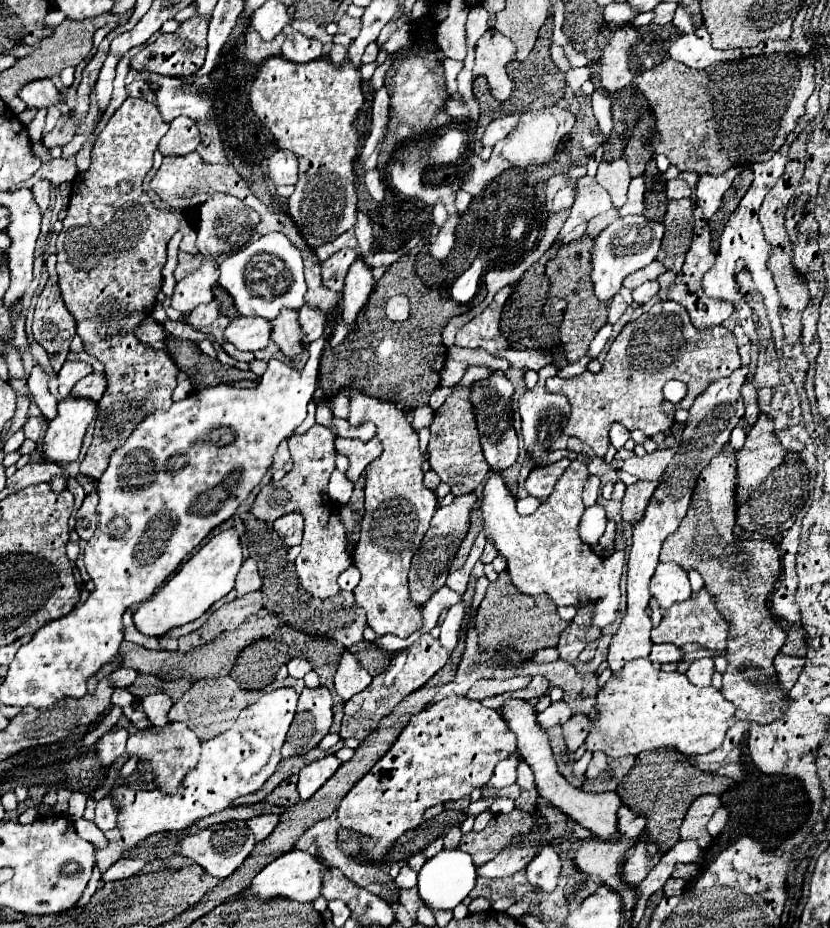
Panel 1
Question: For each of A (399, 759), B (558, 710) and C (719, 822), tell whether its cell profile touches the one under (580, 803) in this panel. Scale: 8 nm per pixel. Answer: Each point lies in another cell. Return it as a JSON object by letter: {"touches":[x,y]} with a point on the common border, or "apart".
{"A":{"touches":[509,728]},"B":{"touches":[539,724]},"C":"apart"}

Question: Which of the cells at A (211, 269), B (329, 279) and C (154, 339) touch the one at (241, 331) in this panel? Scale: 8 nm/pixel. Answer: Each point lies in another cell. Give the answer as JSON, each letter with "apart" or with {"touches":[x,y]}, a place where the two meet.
{"A":"apart","B":"apart","C":"apart"}

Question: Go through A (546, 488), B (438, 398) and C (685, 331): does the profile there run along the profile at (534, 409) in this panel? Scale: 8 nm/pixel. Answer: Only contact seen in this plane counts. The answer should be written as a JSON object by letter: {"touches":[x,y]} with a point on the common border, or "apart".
{"A":{"touches":[552,462]},"B":"apart","C":{"touches":[559,394]}}

